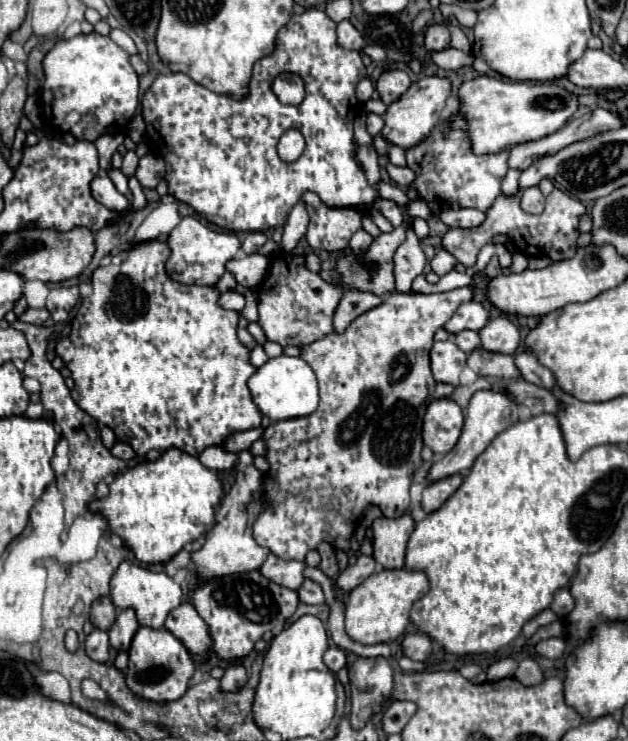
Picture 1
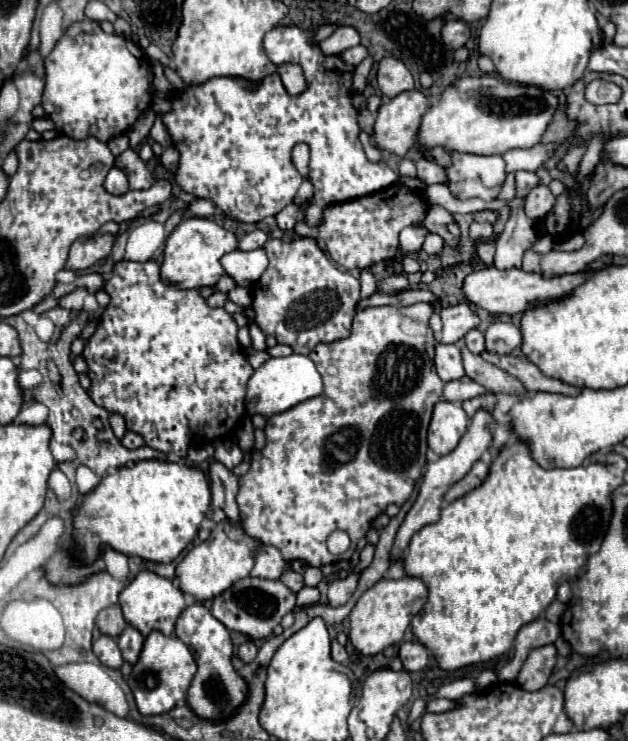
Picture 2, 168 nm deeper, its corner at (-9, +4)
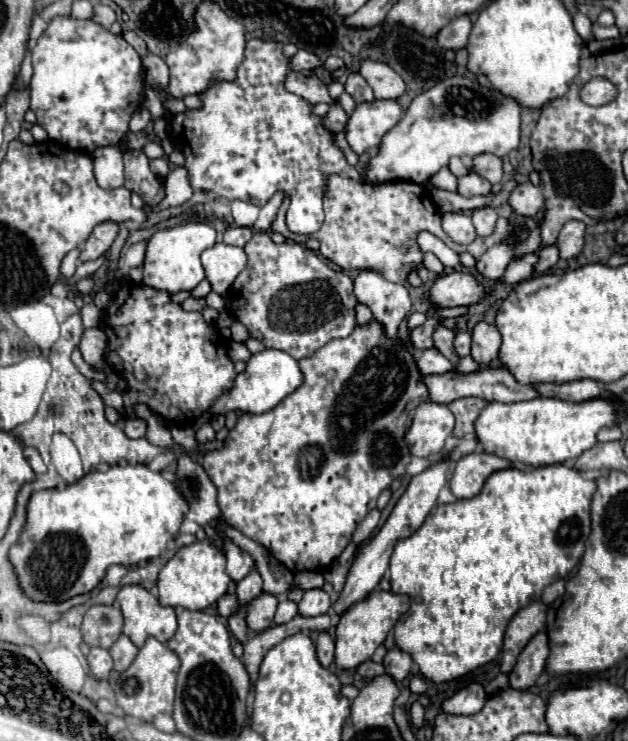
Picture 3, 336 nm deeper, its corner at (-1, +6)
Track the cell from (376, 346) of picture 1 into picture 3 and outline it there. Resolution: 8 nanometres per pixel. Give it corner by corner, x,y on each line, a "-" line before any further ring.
372,319
366,325
356,325
356,329
350,333
348,339
330,341
328,345
320,347
316,353
312,353
310,357
300,359
298,363
300,363
300,369
304,373
302,387
298,387
292,395
288,395
284,401
280,401
280,405
276,405
268,413
260,413
260,415
244,413
238,419
236,427
230,431
224,449
206,453
202,457
202,461
200,461
202,467
206,469
208,477
212,477
212,483
218,489
218,507
220,507
224,519
228,521
228,525
232,525
234,529
240,529
240,533
244,533
246,537
250,537
256,543
264,545
292,573
324,569
334,559
338,559
338,555
344,551
344,547
352,539
352,533
356,531
356,525
376,507
378,495
384,489
388,489
388,485
392,481
402,479
402,475
406,473
406,465
412,459
408,443
404,441
404,433
408,433
408,425
410,425
410,419
412,419
410,413
412,413
412,409
416,409
416,405
428,401
428,387
424,385
420,371
416,369
416,359
412,357
410,349
402,347
402,343
398,339
390,339
384,333
384,327
376,319

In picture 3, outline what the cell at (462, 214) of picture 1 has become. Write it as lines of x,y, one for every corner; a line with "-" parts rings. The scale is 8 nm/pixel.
482,207
482,209
476,209
472,213
472,221
474,221
478,235
490,235
494,231
496,219
498,219
498,215
492,207

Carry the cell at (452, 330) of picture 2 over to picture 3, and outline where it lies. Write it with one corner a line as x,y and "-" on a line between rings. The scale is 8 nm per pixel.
430,315
430,317
426,317
424,325
416,327
412,331
410,341
414,343
414,347
418,347
418,349
430,349
432,347
432,333
436,331
436,325
440,325
440,319

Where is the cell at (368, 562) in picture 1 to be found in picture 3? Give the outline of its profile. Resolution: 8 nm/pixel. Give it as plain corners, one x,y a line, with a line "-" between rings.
310,589
302,597
302,601
298,605
298,613
316,617
316,615
328,613
330,607
332,607
332,599
330,599
330,595
326,595
324,589

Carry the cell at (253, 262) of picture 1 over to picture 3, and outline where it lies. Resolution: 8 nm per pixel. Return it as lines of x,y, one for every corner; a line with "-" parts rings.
216,243
214,247
206,249
202,253
202,265
206,271
206,277
212,285
212,289
220,295
224,295
232,281
244,271
244,265
248,263
248,257
244,257
244,249
236,249
224,243

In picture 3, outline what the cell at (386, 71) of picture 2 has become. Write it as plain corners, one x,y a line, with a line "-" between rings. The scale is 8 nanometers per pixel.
362,59
360,75
368,81
376,99
398,99
404,93
402,77
388,63

